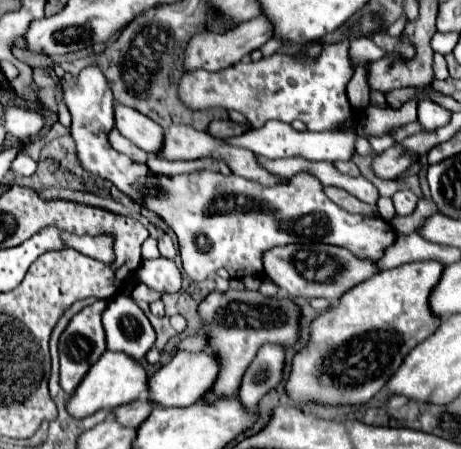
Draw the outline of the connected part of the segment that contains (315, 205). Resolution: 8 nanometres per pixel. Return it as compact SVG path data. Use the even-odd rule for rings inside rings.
M87 66L81 70L77 82L63 90L65 104L71 112L73 124L71 124L71 136L77 144L77 156L83 164L85 170L113 182L123 194L139 202L141 206L157 212L177 234L179 240L179 254L183 260L183 270L191 280L205 280L213 276L219 268L225 268L231 278L245 278L245 276L263 276L263 266L261 266L261 252L273 248L273 246L285 246L285 244L305 244L305 242L323 242L323 244L333 244L347 248L353 252L357 258L367 258L367 260L381 260L385 250L395 242L393 238L393 226L387 224L383 218L371 218L371 216L355 216L337 204L333 204L325 194L323 186L317 178L311 174L297 174L293 176L285 186L261 186L259 182L245 180L241 176L223 176L219 172L192 172L175 176L151 176L145 164L135 164L131 162L125 154L119 154L117 150L111 148L109 144L109 132L115 126L113 118L113 94L109 90L109 84L105 82L103 72L97 66ZM197 234L205 234L209 244L201 250L195 244Z

